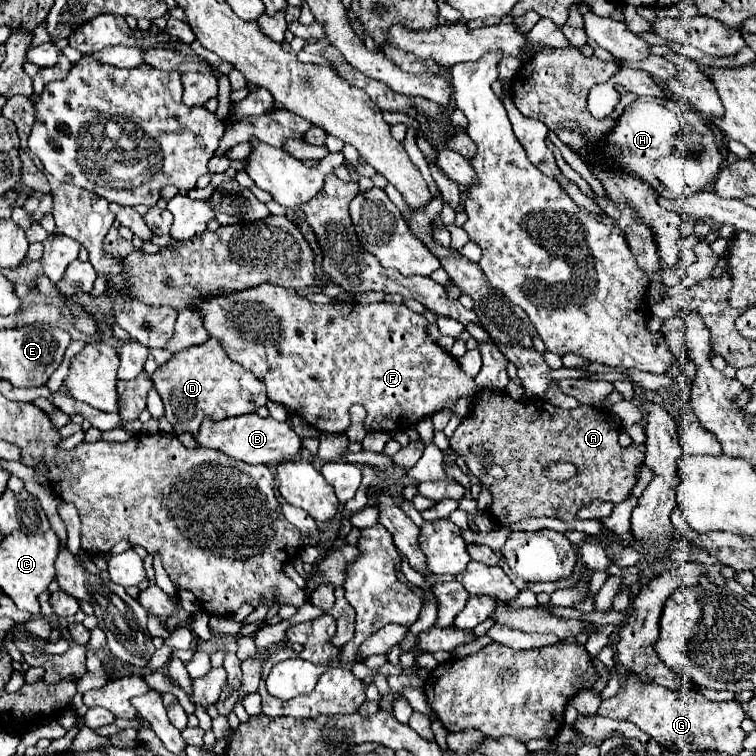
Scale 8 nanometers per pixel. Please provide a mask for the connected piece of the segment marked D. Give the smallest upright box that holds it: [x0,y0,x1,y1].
[151,338,267,436]

